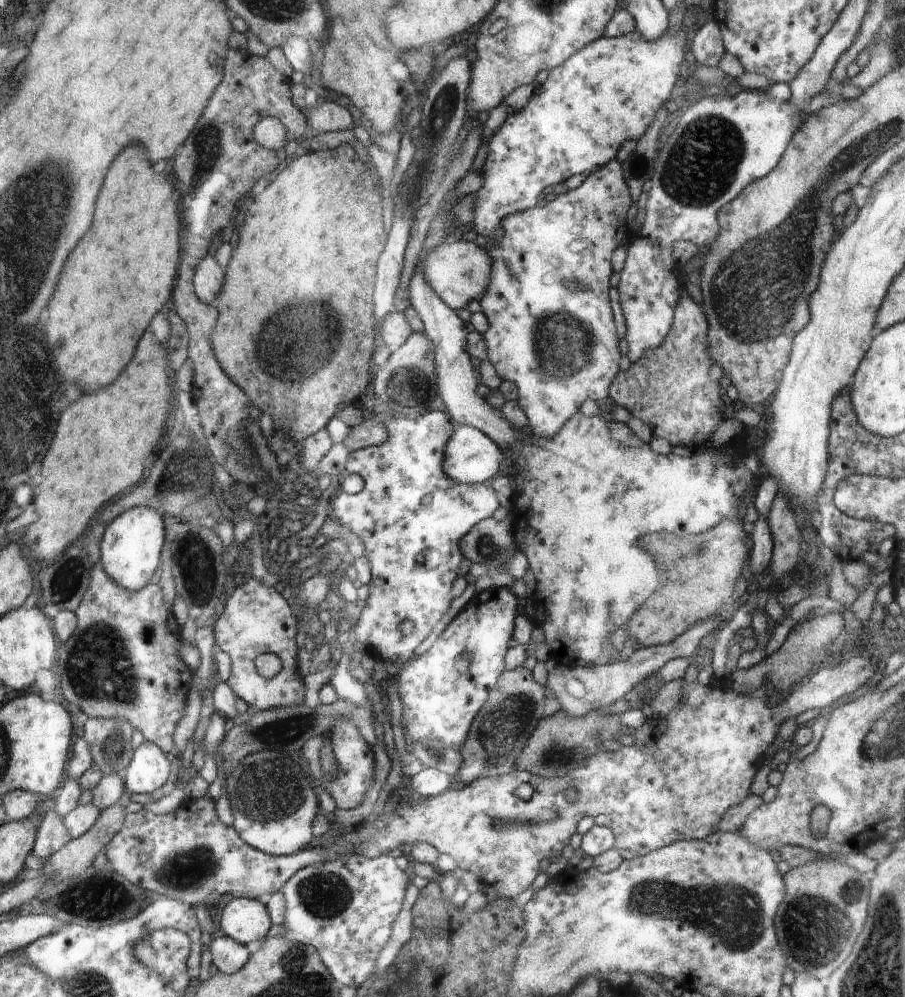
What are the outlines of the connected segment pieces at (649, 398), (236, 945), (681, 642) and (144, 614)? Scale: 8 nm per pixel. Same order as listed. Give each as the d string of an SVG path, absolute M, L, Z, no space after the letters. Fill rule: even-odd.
M689 295L682 296L674 310L673 324L668 336L662 340L660 346L650 348L637 362L630 364L626 371L619 371L612 384L610 384L609 397L617 406L626 408L631 416L640 418L644 424L654 426L654 434L662 436L662 440L670 442L684 442L684 444L700 444L704 442L722 420L718 408L722 407L722 394L720 394L721 378L725 374L712 362L708 352L708 324L702 308L696 300Z
M228 936L214 938L211 942L212 961L224 974L236 974L248 961L250 954L244 944Z
M719 614L716 618L706 618L706 620L696 621L692 627L690 627L686 633L673 639L668 644L659 646L648 646L645 648L636 648L634 653L627 659L612 664L600 665L600 666L577 666L566 667L565 665L550 666L548 664L548 684L546 689L550 692L554 692L556 700L562 707L561 713L566 713L568 716L584 716L584 714L590 714L594 710L602 709L611 706L616 700L620 700L622 696L625 696L637 686L641 681L644 681L650 676L657 675L662 669L664 664L667 664L674 658L684 656L692 659L693 655L698 651L700 640L704 636L708 636L713 632L716 632L720 625L723 624L723 618ZM568 682L582 682L582 696L574 694L574 690L570 688L572 684Z
M96 566L89 573L88 588L75 612L78 628L58 652L62 694L88 717L128 720L146 742L172 755L173 735L184 716L185 692L192 680L178 656L181 633L170 628L172 608L166 608L160 584L150 582L138 592L128 592Z

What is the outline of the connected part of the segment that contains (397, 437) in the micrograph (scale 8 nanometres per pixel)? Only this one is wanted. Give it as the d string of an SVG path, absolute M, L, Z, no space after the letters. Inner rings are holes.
M432 410L427 414L420 415L416 419L410 417L406 418L392 418L384 422L383 426L390 432L390 442L384 442L382 446L376 446L376 448L364 448L364 450L356 450L348 456L348 461L346 462L345 470L348 472L354 472L362 477L364 481L364 488L358 492L358 494L347 494L342 491L338 492L333 498L330 506L330 519L337 521L342 527L348 529L352 533L356 534L364 543L366 550L364 555L368 558L370 562L370 569L372 570L372 580L369 583L369 596L365 601L365 608L362 610L359 620L353 629L354 639L357 639L360 644L367 650L366 654L362 657L362 666L368 666L370 670L373 671L375 661L370 654L376 654L378 658L391 662L402 663L403 666L411 661L410 657L414 654L414 650L419 644L421 644L432 632L432 629L438 622L442 619L443 615L447 612L447 609L453 601L453 594L451 594L451 589L459 577L458 570L460 570L460 564L462 562L462 552L460 552L460 546L458 542L482 520L492 517L494 512L500 506L496 494L493 492L491 486L486 483L460 483L454 482L450 479L450 476L446 475L444 471L444 460L445 460L445 449L448 440L452 432L454 432L456 425L448 417L448 414L444 411L442 414L441 410ZM402 622L410 622L412 624L412 632L410 634L404 634L402 632Z

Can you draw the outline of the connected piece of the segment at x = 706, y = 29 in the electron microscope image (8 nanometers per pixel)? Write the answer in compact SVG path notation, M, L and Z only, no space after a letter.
M704 20L689 40L689 50L698 66L717 66L725 53L720 30L714 20Z

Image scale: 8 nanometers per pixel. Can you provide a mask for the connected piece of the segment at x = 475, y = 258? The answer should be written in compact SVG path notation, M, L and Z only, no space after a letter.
M466 237L447 239L437 248L424 252L421 273L446 306L452 310L466 309L470 301L480 299L490 282L490 258L486 254L486 245L480 248L472 238Z

